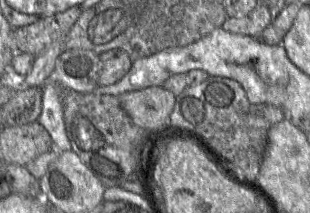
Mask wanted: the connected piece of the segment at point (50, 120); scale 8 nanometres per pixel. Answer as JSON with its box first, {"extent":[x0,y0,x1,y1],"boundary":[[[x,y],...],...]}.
{"extent":[37,79,72,152],"boundary":[[[53,79],[42,86],[42,111],[37,120],[48,131],[60,152],[72,150],[63,117],[62,88]]]}

